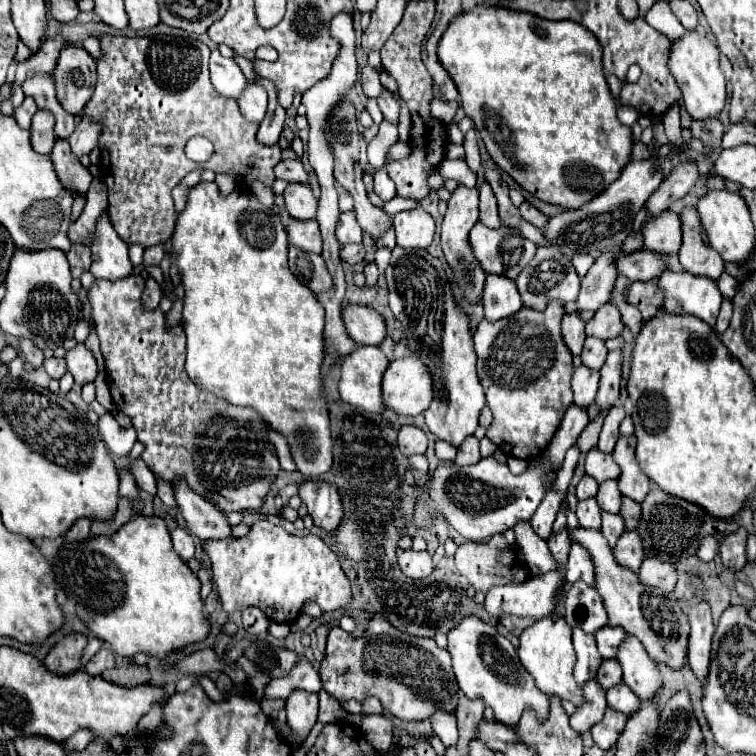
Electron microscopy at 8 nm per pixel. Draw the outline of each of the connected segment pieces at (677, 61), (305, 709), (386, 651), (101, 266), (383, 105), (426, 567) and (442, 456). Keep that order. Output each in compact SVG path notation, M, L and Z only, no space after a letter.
M687 32L681 40L677 40L671 46L669 70L675 76L681 92L683 92L683 102L685 102L685 108L687 108L691 120L717 118L725 106L727 82L725 82L725 74L719 66L719 60L721 60L721 56L719 56L715 42L699 32Z
M295 690L287 698L285 710L287 710L287 724L293 732L293 738L289 744L293 750L299 750L305 744L311 728L317 722L317 712L319 712L317 694L309 694L305 690Z
M373 616L373 620L367 624L363 636L357 638L357 640L353 640L341 628L333 628L329 632L329 638L327 638L325 660L321 662L319 674L321 674L321 680L323 680L323 688L335 700L355 698L355 700L361 702L367 696L377 696L381 700L383 708L399 720L419 722L419 720L427 720L437 710L445 710L445 712L451 712L451 714L455 714L455 710L457 710L459 688L457 688L457 680L453 676L449 652L439 648L433 638L417 638L417 636L409 636L409 634L393 628L381 616Z
M103 214L97 222L97 232L91 250L93 250L93 264L89 272L95 278L115 282L133 272L133 264L127 254L127 244L117 236L107 214Z
M389 90L381 92L381 96L377 98L377 104L379 104L379 108L381 108L381 112L387 120L391 120L395 124L399 122L399 104L397 104L397 100L393 98L393 94Z
M397 550L397 562L405 576L413 580L423 580L433 572L433 562L429 552L415 552L415 550Z
M441 440L435 442L435 456L437 456L441 462L451 462L451 458L455 458L455 454L457 454L457 450L453 450L451 444L441 442Z

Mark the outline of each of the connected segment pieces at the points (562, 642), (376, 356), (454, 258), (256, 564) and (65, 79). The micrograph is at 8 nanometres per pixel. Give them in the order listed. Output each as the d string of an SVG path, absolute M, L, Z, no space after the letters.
M559 616L557 620L541 618L541 620L537 620L537 624L529 626L521 634L519 640L521 640L521 644L517 648L519 660L525 666L525 670L535 678L539 690L545 694L553 694L561 700L569 700L575 704L575 708L581 706L583 692L581 692L581 686L577 686L573 680L575 652L573 652L573 644L571 644L571 628L569 628L569 624L565 624L565 618L563 616Z
M359 346L343 358L339 382L341 398L365 412L381 414L385 410L381 380L387 366L389 358L377 346Z
M459 186L449 200L449 208L447 208L447 214L445 214L445 220L443 220L443 226L441 226L441 248L443 248L445 260L449 262L449 266L453 270L455 284L463 290L465 300L469 304L477 304L481 300L485 278L487 278L485 270L481 268L481 264L477 264L477 258L473 256L473 250L469 248L469 232L479 220L477 206L479 206L479 190Z
M261 520L251 526L249 536L205 540L202 548L211 561L215 590L225 612L257 606L271 622L295 622L307 602L317 602L323 612L333 612L351 600L351 584L339 558L317 536L299 538Z
M65 46L53 76L61 106L73 116L81 114L93 94L93 84L97 80L95 59L81 46Z

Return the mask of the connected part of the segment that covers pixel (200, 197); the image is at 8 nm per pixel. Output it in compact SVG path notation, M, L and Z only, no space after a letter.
M197 184L189 190L189 200L185 210L177 218L177 226L173 232L173 262L177 268L183 270L183 290L185 290L185 306L183 306L183 328L187 334L187 364L185 370L189 378L205 392L211 392L219 398L229 400L237 406L251 406L255 408L261 418L279 434L285 436L291 456L295 460L297 470L303 474L303 480L311 480L313 476L325 474L333 466L333 440L329 428L329 408L327 398L323 392L323 360L325 360L325 344L323 344L323 308L319 306L315 294L305 288L289 270L287 266L287 232L281 224L281 218L265 208L253 194L231 192L229 196L221 196L217 186L211 184Z

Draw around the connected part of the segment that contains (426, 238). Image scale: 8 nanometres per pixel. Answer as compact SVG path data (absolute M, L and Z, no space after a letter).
M405 210L393 216L397 244L401 248L429 248L435 236L435 220L425 210Z

